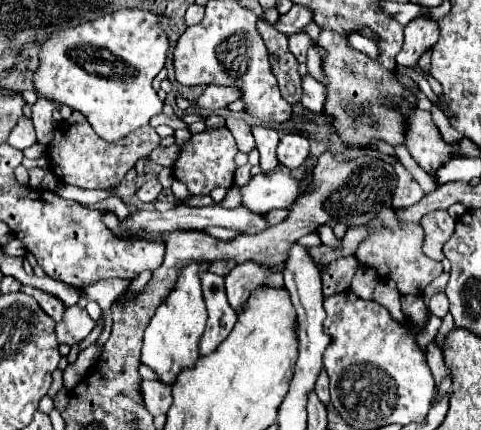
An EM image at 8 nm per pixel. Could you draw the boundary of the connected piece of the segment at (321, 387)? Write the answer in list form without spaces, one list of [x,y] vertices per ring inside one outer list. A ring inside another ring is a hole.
[[[322,370],[322,374],[318,376],[318,380],[316,380],[316,390],[314,390],[316,394],[318,394],[318,398],[322,400],[322,404],[324,406],[328,406],[330,404],[330,394],[328,394],[328,374]]]

